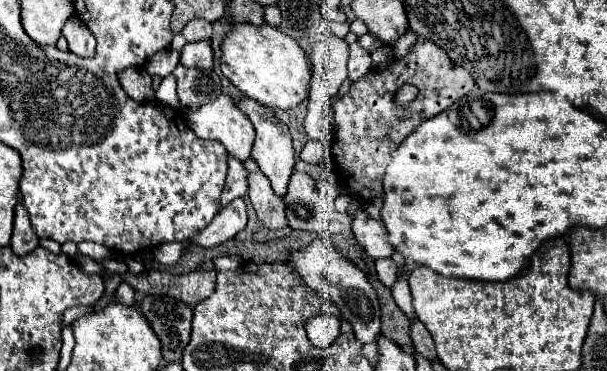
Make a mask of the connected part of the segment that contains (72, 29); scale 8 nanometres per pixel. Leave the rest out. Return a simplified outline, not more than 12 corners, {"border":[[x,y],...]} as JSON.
{"border":[[76,16],[62,35],[69,51],[79,57],[95,55],[95,37]]}

